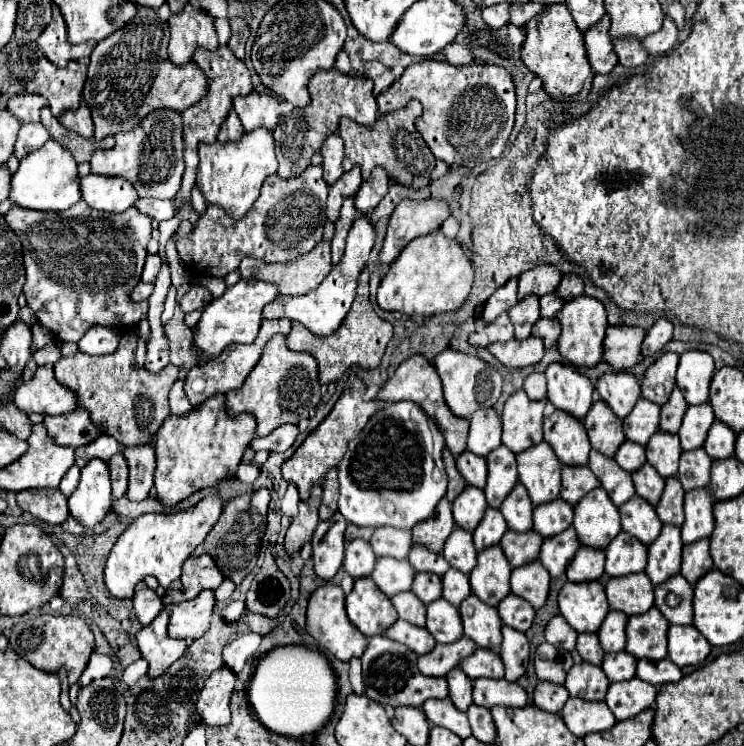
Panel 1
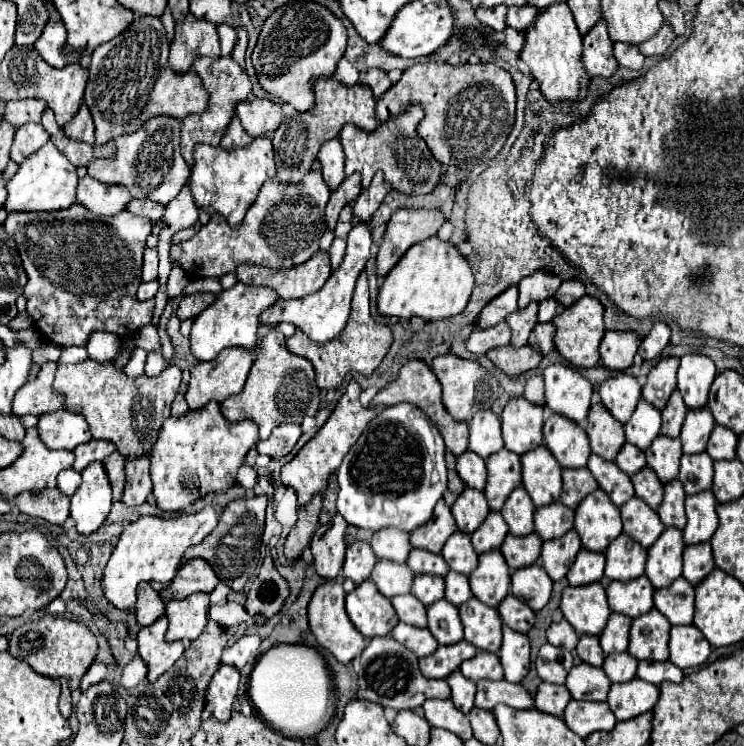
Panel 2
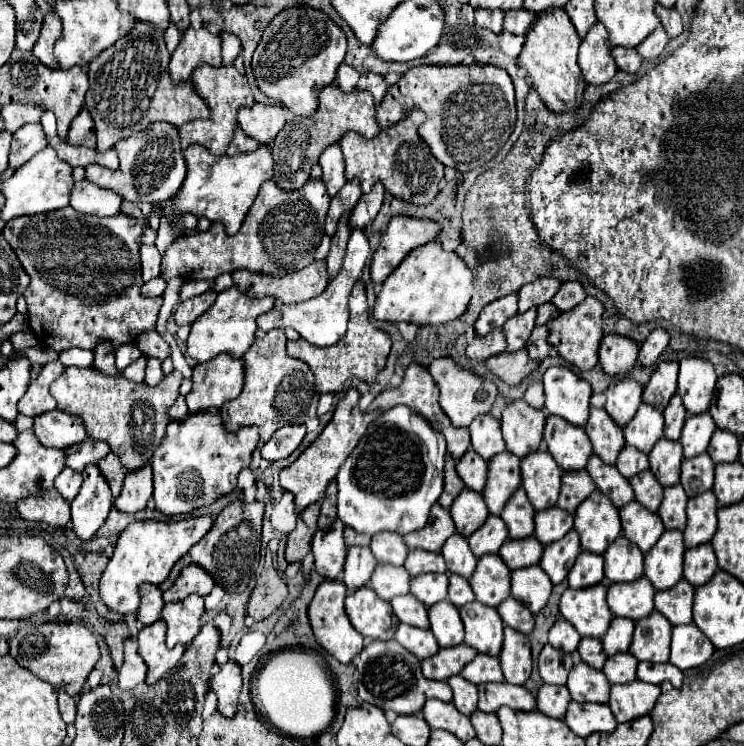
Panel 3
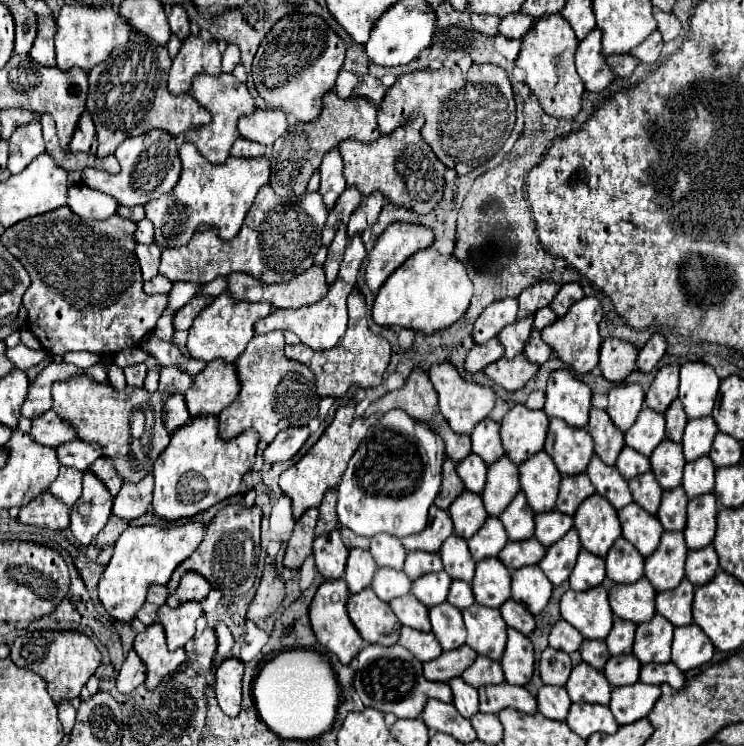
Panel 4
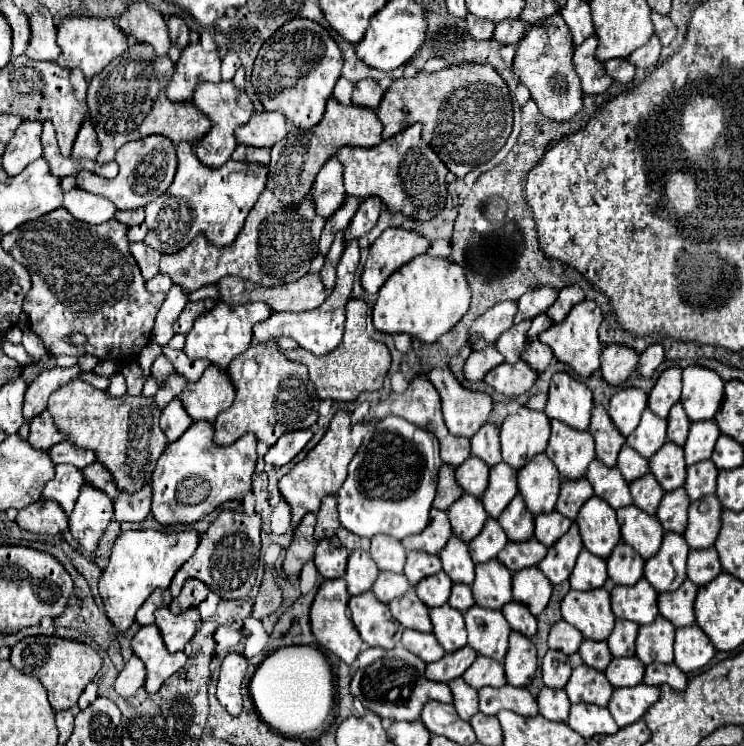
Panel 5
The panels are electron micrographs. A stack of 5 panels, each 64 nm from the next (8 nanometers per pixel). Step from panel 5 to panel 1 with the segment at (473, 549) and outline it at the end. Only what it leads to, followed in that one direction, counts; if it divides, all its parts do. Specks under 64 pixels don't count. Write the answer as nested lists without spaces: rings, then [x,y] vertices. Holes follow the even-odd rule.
[[[488,508],[484,518],[480,520],[478,528],[474,530],[474,546],[476,550],[484,550],[488,546],[494,546],[500,542],[504,532],[508,530],[504,516],[496,508]]]

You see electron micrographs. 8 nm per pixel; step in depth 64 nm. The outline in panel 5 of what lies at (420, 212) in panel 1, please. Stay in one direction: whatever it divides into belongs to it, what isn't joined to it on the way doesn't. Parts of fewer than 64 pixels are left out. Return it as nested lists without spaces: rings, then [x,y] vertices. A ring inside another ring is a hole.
[[[388,228],[386,232],[382,232],[382,236],[378,236],[368,252],[368,260],[362,272],[364,290],[368,294],[376,294],[390,278],[390,274],[394,274],[414,256],[424,254],[428,246],[430,240],[414,230]]]

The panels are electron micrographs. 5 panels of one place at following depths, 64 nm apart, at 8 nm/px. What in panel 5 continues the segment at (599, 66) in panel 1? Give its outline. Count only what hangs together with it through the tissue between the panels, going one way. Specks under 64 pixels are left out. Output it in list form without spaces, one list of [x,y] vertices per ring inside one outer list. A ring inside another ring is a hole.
[[[592,34],[574,52],[574,66],[576,74],[582,80],[584,94],[602,94],[612,84],[612,78],[606,74],[604,64],[596,58],[596,48],[598,48],[598,36]]]

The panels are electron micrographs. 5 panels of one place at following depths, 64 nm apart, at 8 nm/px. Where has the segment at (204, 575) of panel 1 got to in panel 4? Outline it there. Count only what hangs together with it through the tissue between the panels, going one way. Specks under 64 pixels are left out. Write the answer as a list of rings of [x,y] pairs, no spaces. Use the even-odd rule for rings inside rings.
[[[186,572],[182,576],[176,592],[168,596],[166,604],[170,608],[176,608],[176,606],[180,606],[180,604],[184,604],[188,600],[198,600],[200,602],[200,600],[204,600],[208,596],[210,588],[212,586],[208,584],[208,580],[204,576],[200,576],[198,572]]]

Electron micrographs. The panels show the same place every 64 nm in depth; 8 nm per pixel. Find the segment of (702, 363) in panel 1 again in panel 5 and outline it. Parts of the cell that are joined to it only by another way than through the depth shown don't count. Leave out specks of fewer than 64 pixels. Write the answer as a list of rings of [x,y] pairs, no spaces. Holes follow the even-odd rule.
[[[688,366],[682,370],[682,406],[688,418],[708,420],[716,414],[724,394],[722,378],[704,366]]]

